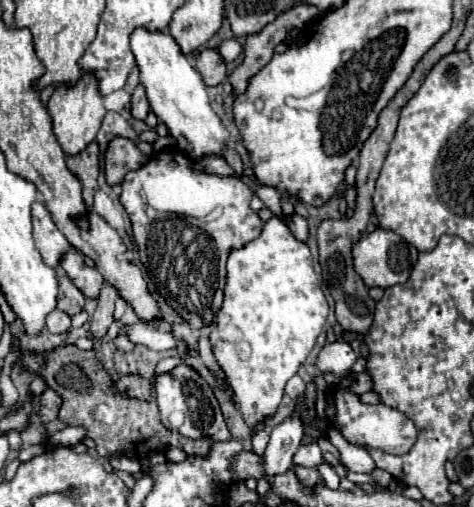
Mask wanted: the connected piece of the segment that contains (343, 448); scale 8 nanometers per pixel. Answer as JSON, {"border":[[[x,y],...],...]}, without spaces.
{"border":[[[330,426],[330,428],[326,428],[324,432],[326,432],[328,440],[338,448],[340,458],[342,458],[344,466],[346,466],[350,472],[370,474],[370,472],[376,468],[376,464],[374,464],[374,460],[370,458],[370,454],[368,454],[364,448],[360,448],[360,446],[354,446],[354,450],[352,450],[352,444],[340,434],[338,428]]]}

